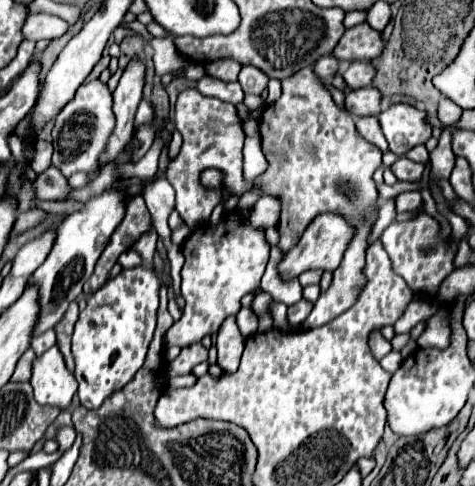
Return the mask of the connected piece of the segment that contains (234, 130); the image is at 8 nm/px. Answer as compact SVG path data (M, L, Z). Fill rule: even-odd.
M197 89L181 91L177 97L177 103L175 103L175 127L183 135L183 147L181 147L179 155L167 163L165 177L177 191L175 209L183 217L185 225L189 229L193 229L195 225L207 223L211 211L221 201L221 189L211 191L211 189L205 189L203 185L199 185L201 169L205 169L205 167L221 169L225 173L225 187L231 187L233 193L237 193L237 195L251 189L251 185L247 185L243 181L243 169L241 169L241 163L243 163L241 149L243 149L245 135L241 131L241 119L237 115L237 109L231 103L225 103L217 97L205 97Z

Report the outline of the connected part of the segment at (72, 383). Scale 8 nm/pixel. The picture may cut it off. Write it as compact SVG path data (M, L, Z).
M59 347L45 351L33 363L31 385L35 391L35 399L41 405L53 405L59 409L67 409L77 393L77 379L73 371L67 369L65 359Z

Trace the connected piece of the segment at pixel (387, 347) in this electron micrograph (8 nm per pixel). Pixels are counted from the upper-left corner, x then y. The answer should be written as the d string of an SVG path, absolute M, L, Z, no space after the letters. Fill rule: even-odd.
M373 329L371 335L369 335L369 349L371 349L371 355L381 361L389 351L391 351L391 343L381 335L381 329Z

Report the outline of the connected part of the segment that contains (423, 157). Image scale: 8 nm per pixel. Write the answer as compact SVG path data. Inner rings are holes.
M417 145L417 147L413 147L409 153L405 153L405 157L411 159L411 161L417 161L417 163L427 163L429 151L425 149L425 145Z

